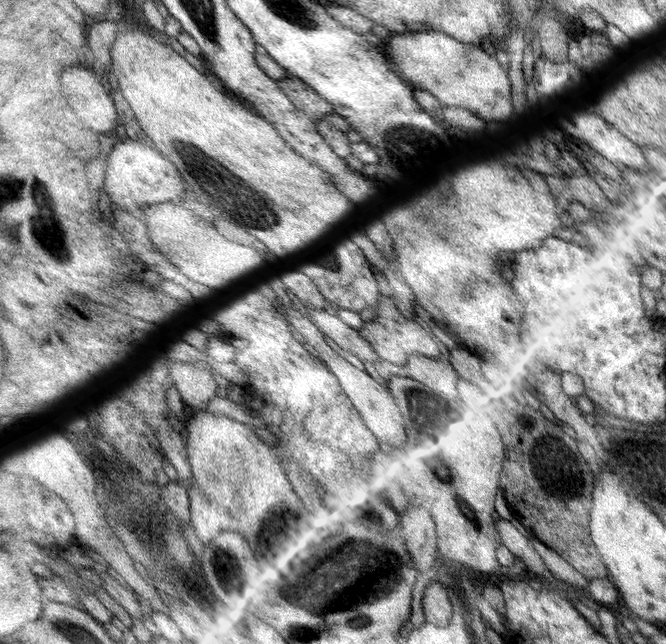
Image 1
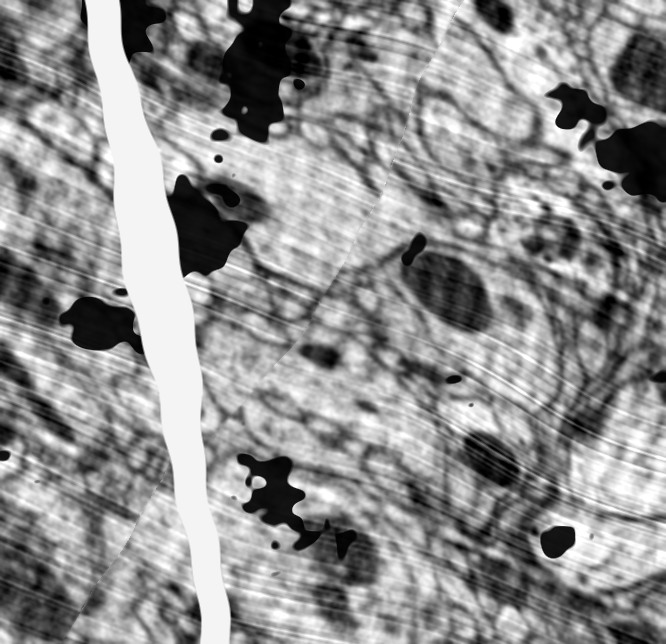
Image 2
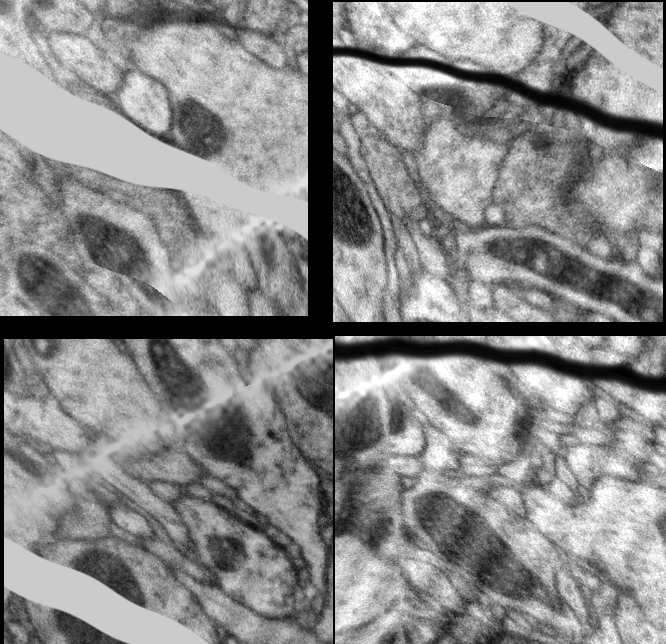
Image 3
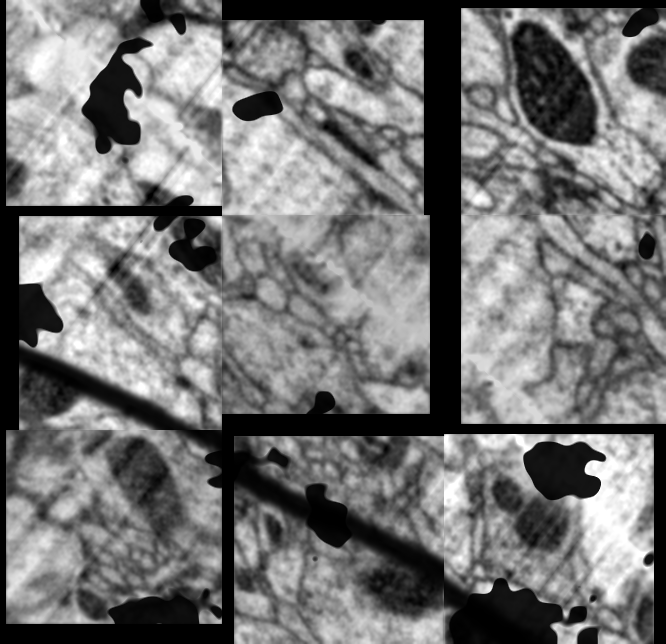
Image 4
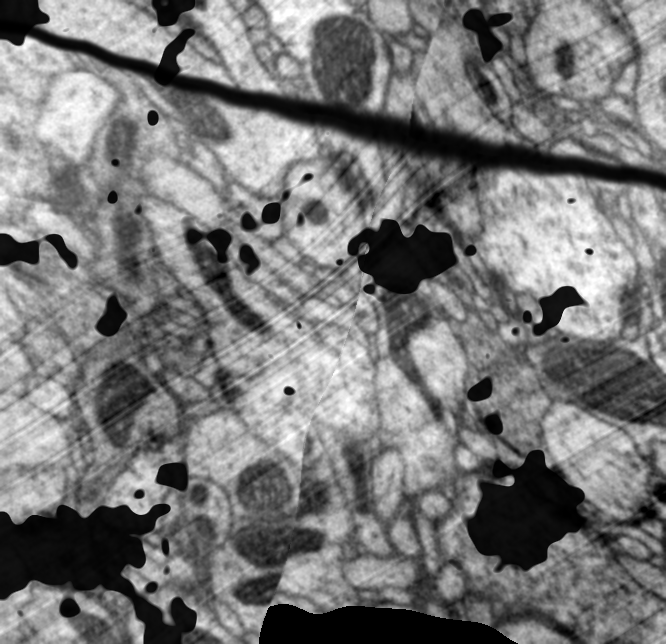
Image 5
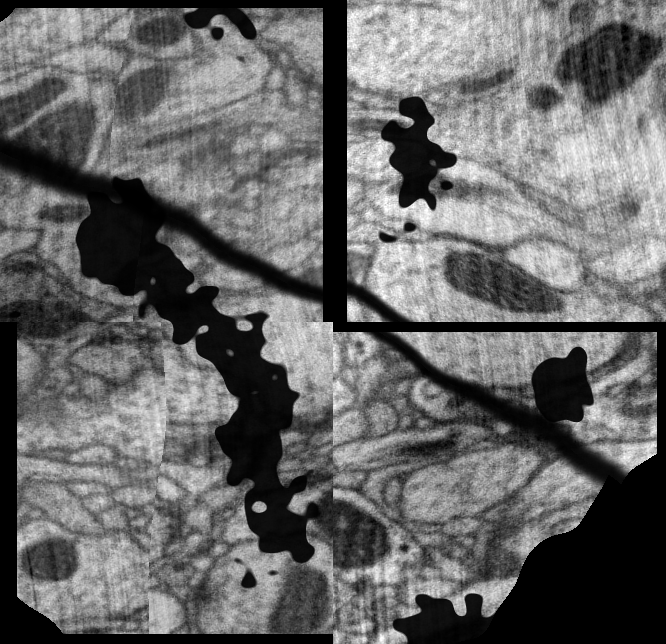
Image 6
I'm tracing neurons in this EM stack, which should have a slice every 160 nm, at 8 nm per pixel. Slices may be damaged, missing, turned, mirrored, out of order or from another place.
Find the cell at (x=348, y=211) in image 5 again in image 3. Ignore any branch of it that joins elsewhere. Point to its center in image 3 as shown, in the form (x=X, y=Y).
(x=273, y=266)

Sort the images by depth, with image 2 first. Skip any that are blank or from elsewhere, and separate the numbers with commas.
2, 3, 4, 6, 1, 5

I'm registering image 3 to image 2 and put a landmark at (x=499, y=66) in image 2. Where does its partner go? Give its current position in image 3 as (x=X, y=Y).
(x=165, y=397)

